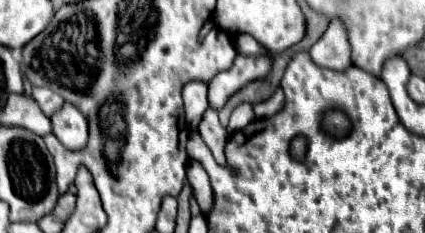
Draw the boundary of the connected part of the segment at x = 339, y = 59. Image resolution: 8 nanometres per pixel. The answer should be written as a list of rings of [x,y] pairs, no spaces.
[[[333,19],[325,35],[309,49],[309,57],[313,63],[325,69],[347,69],[351,65],[349,37],[345,31],[345,23],[341,19]]]

